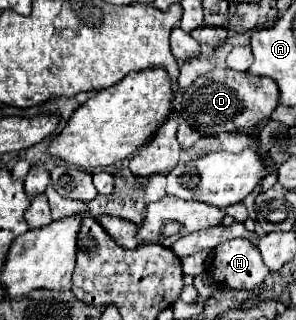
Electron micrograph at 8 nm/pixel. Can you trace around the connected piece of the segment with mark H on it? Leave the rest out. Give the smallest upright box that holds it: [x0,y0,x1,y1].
[211,239,269,289]

